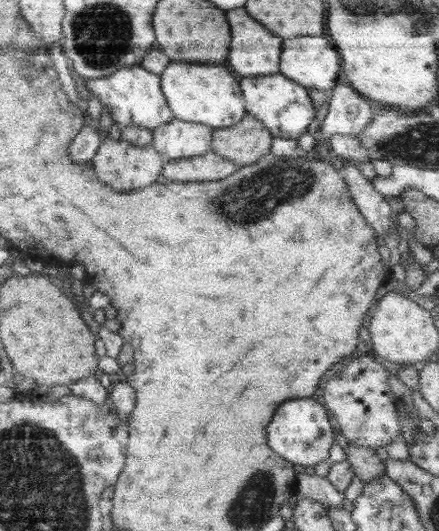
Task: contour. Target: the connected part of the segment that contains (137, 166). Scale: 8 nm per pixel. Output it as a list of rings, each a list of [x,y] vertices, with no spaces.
[[[107,137],[91,162],[93,169],[97,171],[98,178],[103,183],[113,187],[115,191],[127,192],[153,185],[157,181],[157,177],[162,174],[167,161],[167,157],[159,153],[153,144],[141,147],[129,143],[122,137],[118,140]]]

